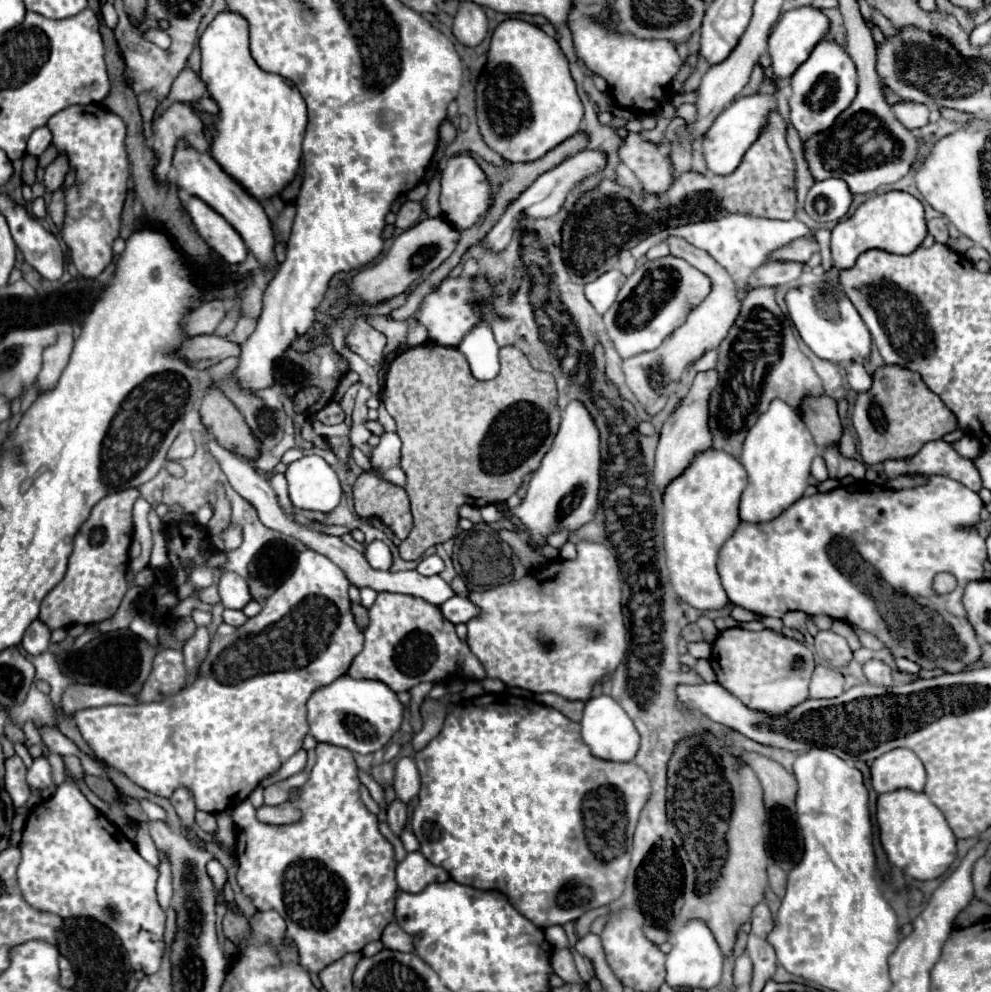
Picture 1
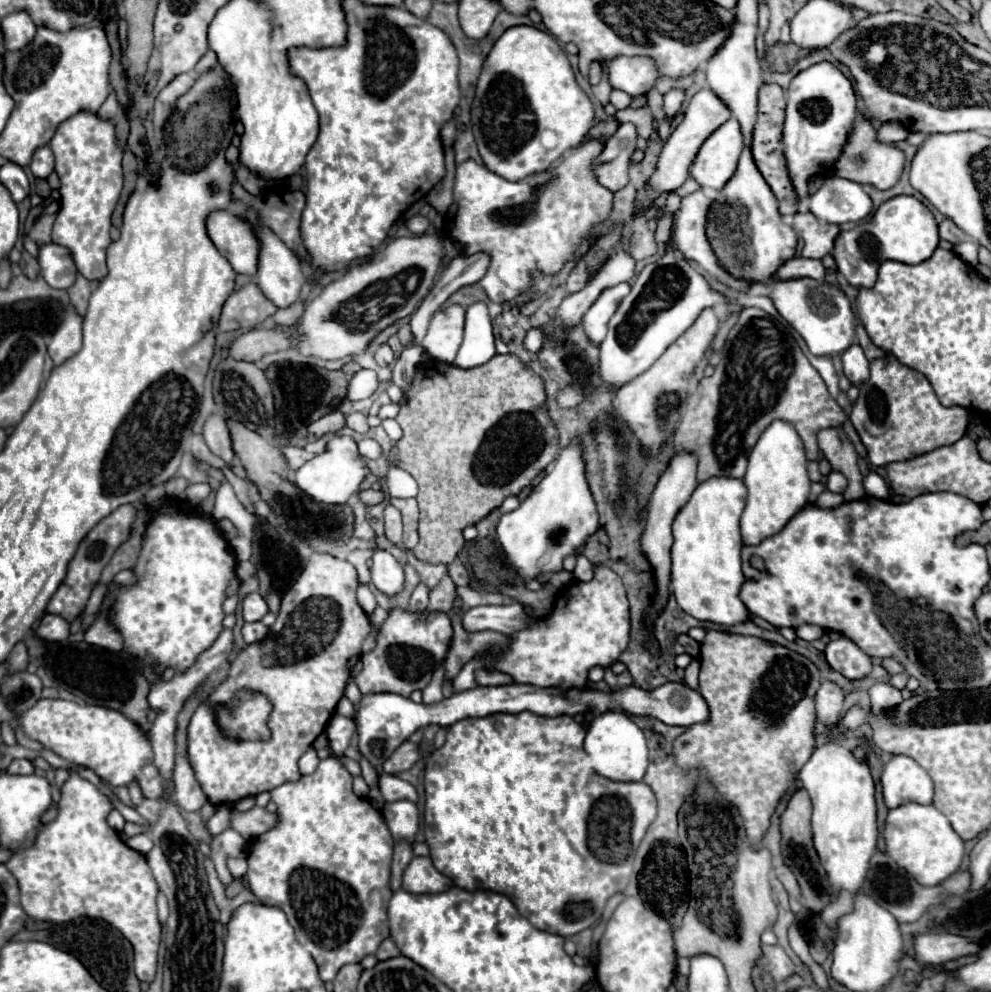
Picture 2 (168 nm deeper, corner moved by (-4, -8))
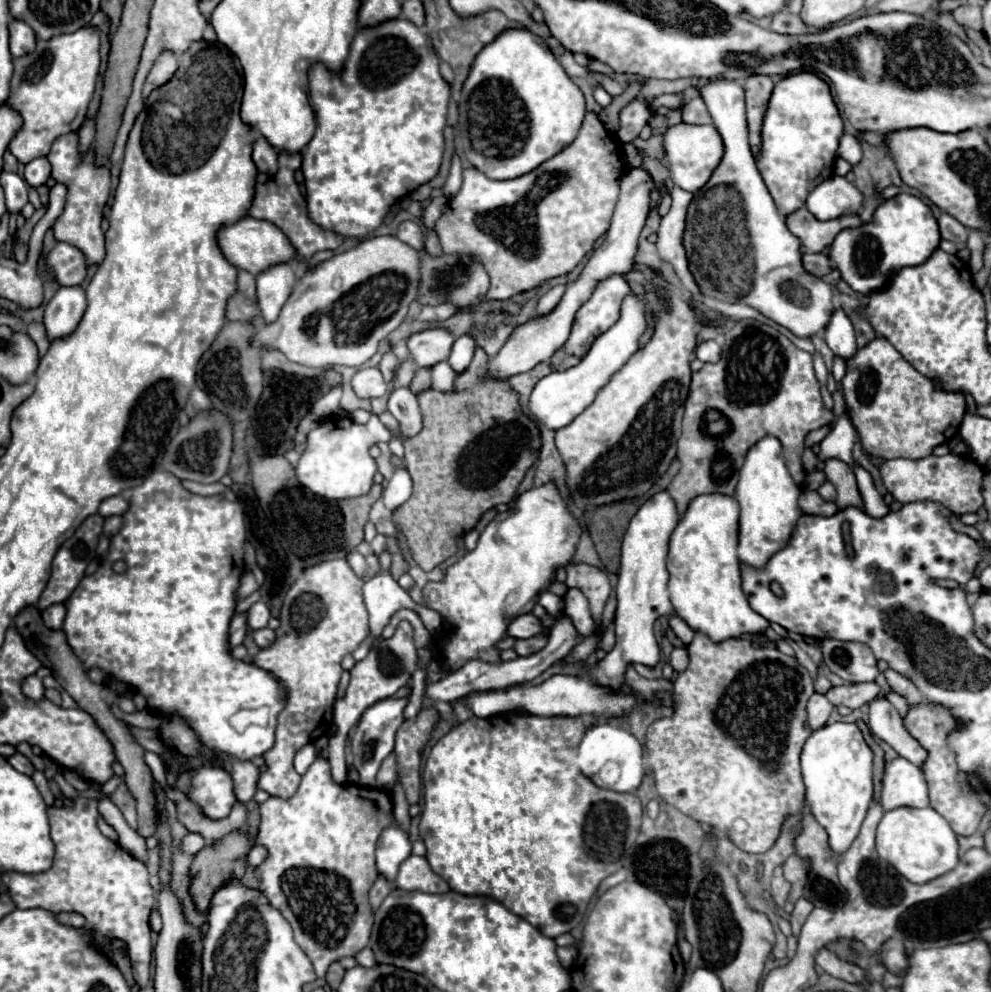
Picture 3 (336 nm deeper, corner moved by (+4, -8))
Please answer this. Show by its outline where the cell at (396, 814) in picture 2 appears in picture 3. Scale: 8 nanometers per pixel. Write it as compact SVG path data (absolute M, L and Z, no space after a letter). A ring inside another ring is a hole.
M398 826L386 828L380 834L376 846L376 868L378 874L384 876L388 882L396 880L400 864L410 856L410 840L408 834L402 832Z

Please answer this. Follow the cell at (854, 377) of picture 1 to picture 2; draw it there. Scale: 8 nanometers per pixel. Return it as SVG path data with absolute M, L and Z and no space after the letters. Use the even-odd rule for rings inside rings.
M858 344L850 346L844 354L842 354L842 362L844 362L844 376L854 384L860 386L870 378L870 362L866 360L862 348Z

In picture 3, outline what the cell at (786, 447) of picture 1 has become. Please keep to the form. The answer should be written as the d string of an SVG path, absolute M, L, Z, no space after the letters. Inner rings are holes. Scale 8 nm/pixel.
M762 438L748 452L746 462L740 469L738 486L734 494L736 502L740 504L738 558L742 564L752 568L764 568L778 550L788 546L794 526L802 516L802 510L798 508L798 496L800 488L794 484L792 476L786 470L778 438Z

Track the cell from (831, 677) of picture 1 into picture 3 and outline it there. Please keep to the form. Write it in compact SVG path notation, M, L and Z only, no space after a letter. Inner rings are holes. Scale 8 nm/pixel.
M812 694L812 698L808 700L808 726L810 726L812 730L818 730L818 728L826 726L832 708L834 708L834 706L826 700L826 696L822 696L822 694Z

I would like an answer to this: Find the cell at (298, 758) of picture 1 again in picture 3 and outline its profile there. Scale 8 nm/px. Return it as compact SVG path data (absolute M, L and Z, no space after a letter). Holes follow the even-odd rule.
M306 744L298 754L296 754L296 758L294 758L294 768L296 768L296 772L298 774L304 774L306 770L308 770L308 766L316 760L316 750L314 750L314 746L312 744Z

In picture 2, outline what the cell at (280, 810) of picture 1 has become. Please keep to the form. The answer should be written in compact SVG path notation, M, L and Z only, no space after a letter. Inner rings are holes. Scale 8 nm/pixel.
M254 806L248 812L232 810L232 828L236 832L240 832L246 840L258 838L260 834L268 832L276 824L278 824L278 814L272 814L272 812L268 812L266 808L260 808L260 806Z

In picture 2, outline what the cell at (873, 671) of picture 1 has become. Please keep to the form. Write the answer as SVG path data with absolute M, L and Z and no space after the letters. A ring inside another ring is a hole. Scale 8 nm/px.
M876 682L874 686L870 686L868 694L874 712L884 712L886 708L894 708L894 704L902 702L902 692L888 682Z

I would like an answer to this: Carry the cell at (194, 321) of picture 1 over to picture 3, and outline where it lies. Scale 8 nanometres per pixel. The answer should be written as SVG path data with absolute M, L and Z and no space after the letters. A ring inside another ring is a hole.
M240 270L238 274L240 274L238 290L228 300L226 318L228 320L252 320L260 312L258 302L256 302L256 278L246 270Z

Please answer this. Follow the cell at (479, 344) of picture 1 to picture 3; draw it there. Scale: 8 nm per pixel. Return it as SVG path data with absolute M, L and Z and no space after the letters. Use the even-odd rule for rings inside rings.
M460 336L460 338L454 342L452 352L450 352L450 358L448 358L450 366L452 366L454 370L458 370L458 372L464 372L464 370L470 366L470 362L472 362L474 348L476 348L474 340L470 340L468 336Z

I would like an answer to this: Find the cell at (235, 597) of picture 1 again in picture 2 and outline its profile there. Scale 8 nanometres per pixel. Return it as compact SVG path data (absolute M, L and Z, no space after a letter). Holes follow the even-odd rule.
M252 592L252 594L248 594L248 596L242 600L242 618L244 618L246 622L256 622L256 620L260 620L266 612L268 612L268 606L266 606L264 598L262 598L258 592Z

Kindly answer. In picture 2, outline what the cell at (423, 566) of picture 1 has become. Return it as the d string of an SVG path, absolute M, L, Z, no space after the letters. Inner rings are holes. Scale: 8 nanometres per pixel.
M418 584L416 586L416 590L412 592L412 598L410 598L410 610L416 610L416 612L420 612L420 610L426 610L428 608L428 592L430 592L430 588L426 586L426 584Z

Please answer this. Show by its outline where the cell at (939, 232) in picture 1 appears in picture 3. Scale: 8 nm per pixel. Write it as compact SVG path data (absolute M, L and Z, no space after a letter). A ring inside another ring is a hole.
M944 212L944 214L938 218L938 224L940 224L940 234L942 234L944 240L950 240L950 242L954 242L954 244L958 244L958 246L962 246L962 244L966 242L966 238L968 238L968 228L962 226L954 216L950 216L950 214Z

